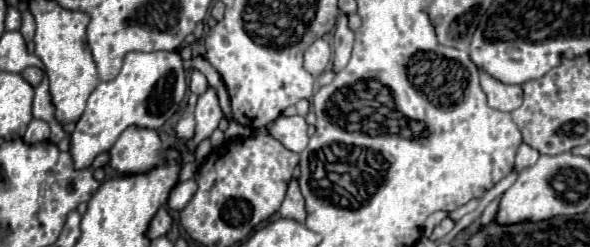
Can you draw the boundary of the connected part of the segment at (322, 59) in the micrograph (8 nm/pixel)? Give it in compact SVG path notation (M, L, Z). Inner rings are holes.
M325 38L315 40L307 50L305 50L305 68L313 76L319 76L331 62L331 46Z

